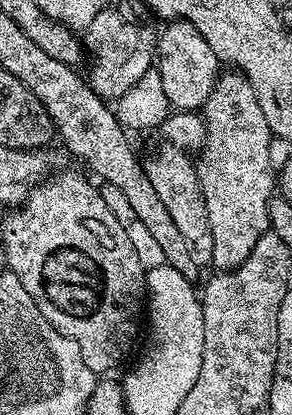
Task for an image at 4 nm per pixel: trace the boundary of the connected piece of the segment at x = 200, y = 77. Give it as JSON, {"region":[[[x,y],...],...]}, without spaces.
{"region":[[[181,19],[161,26],[156,50],[156,68],[160,83],[164,83],[170,108],[174,111],[201,110],[208,95],[212,95],[212,87],[220,76],[219,59],[208,47],[204,35],[193,23]]]}

